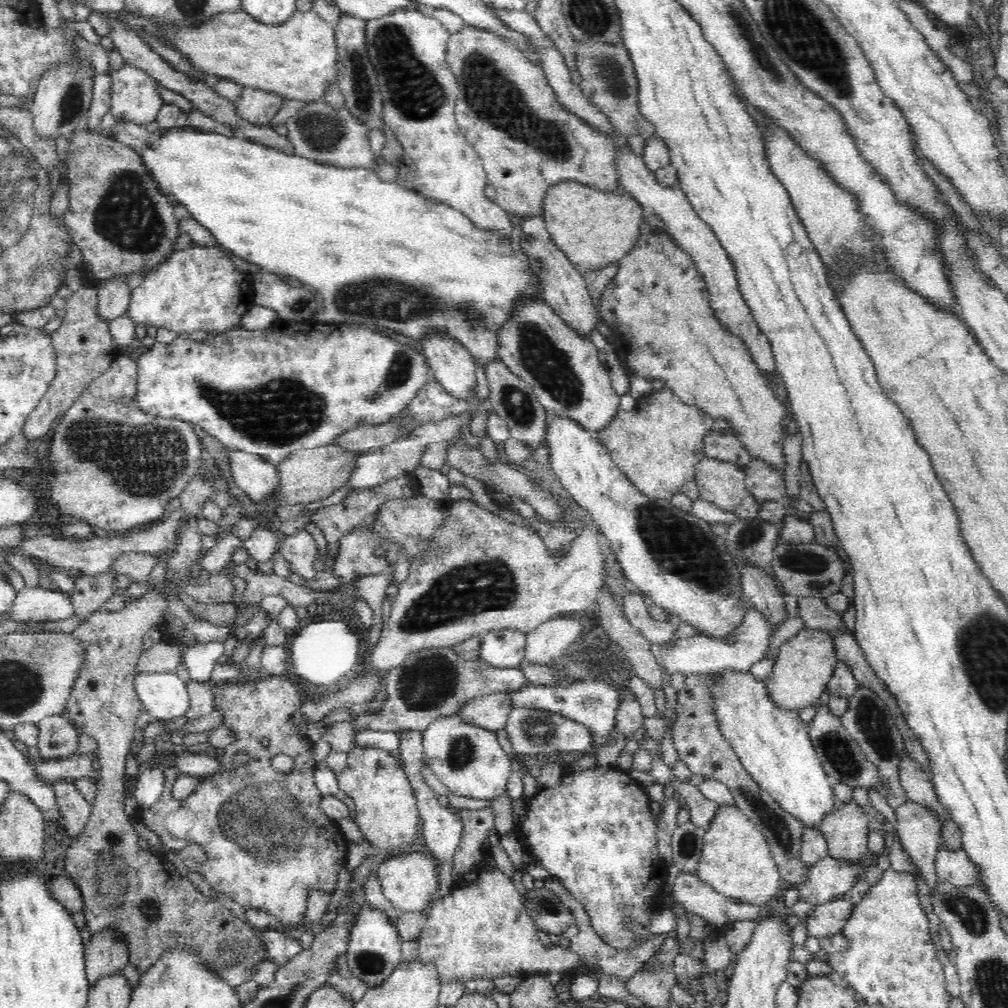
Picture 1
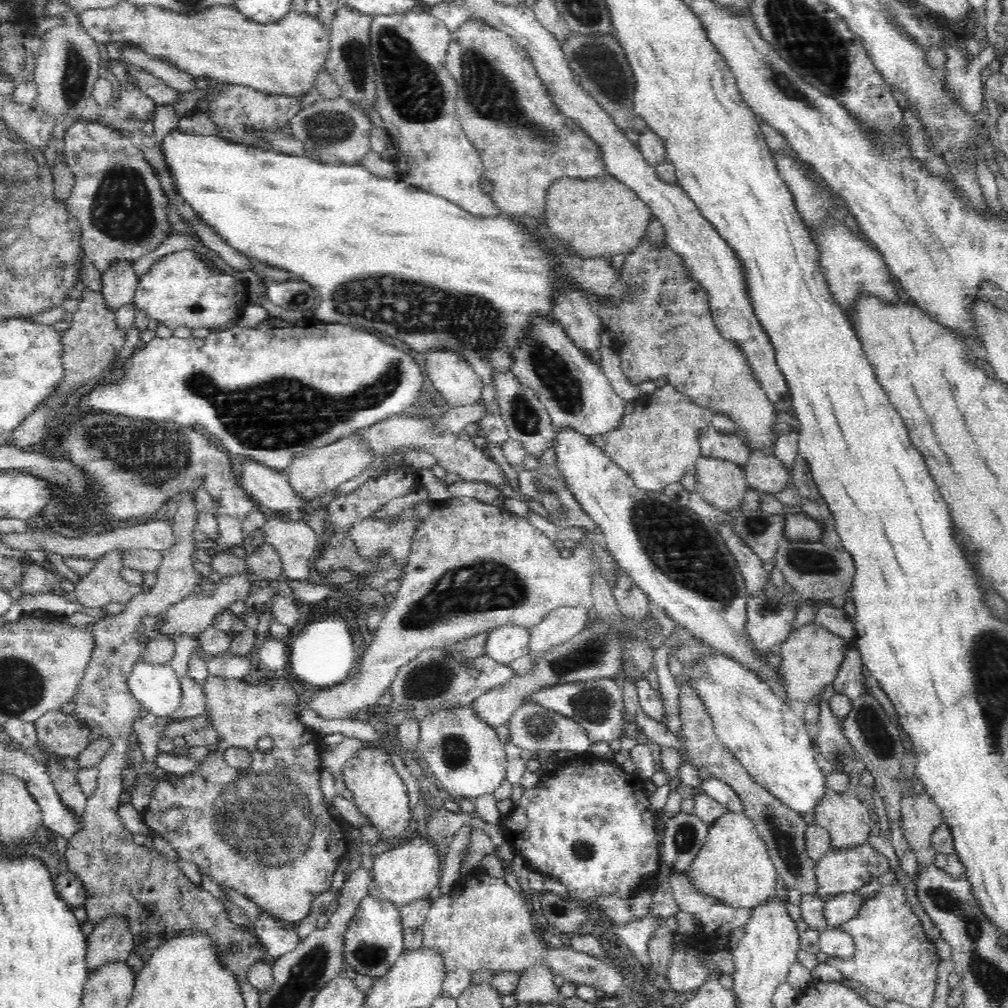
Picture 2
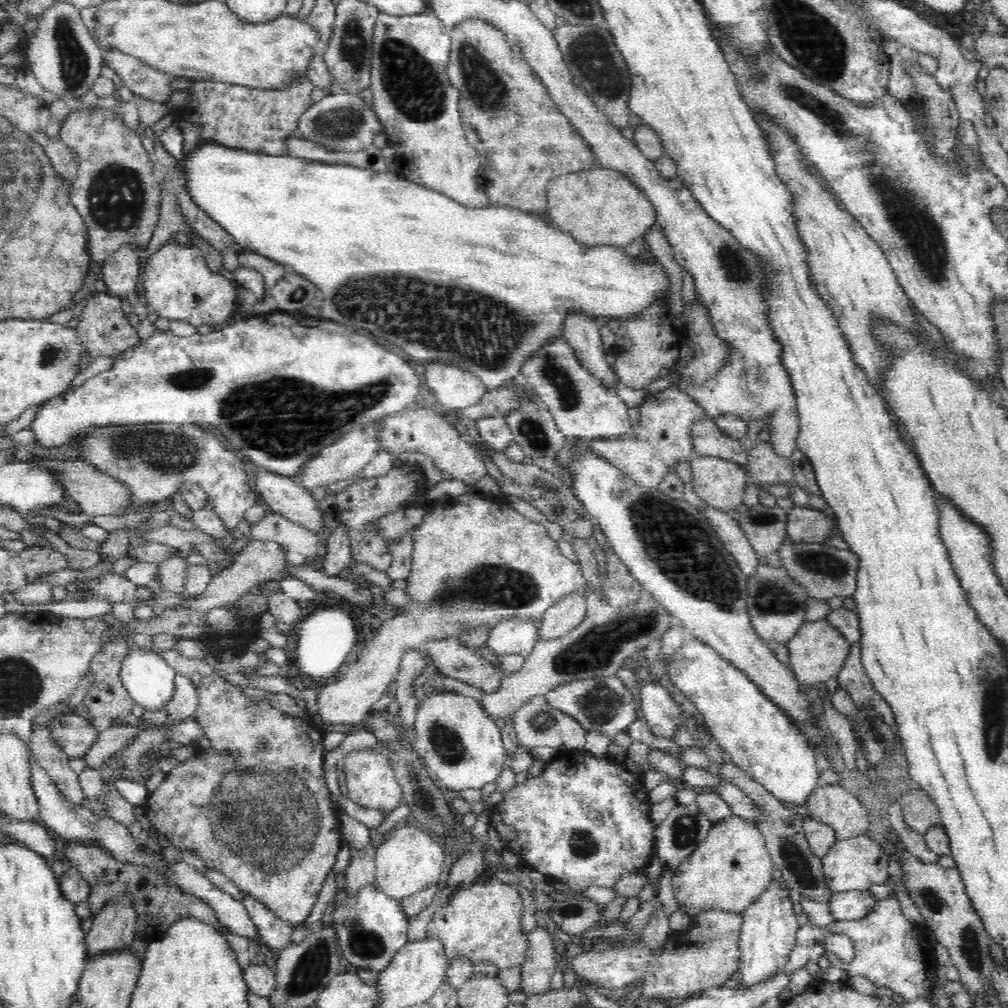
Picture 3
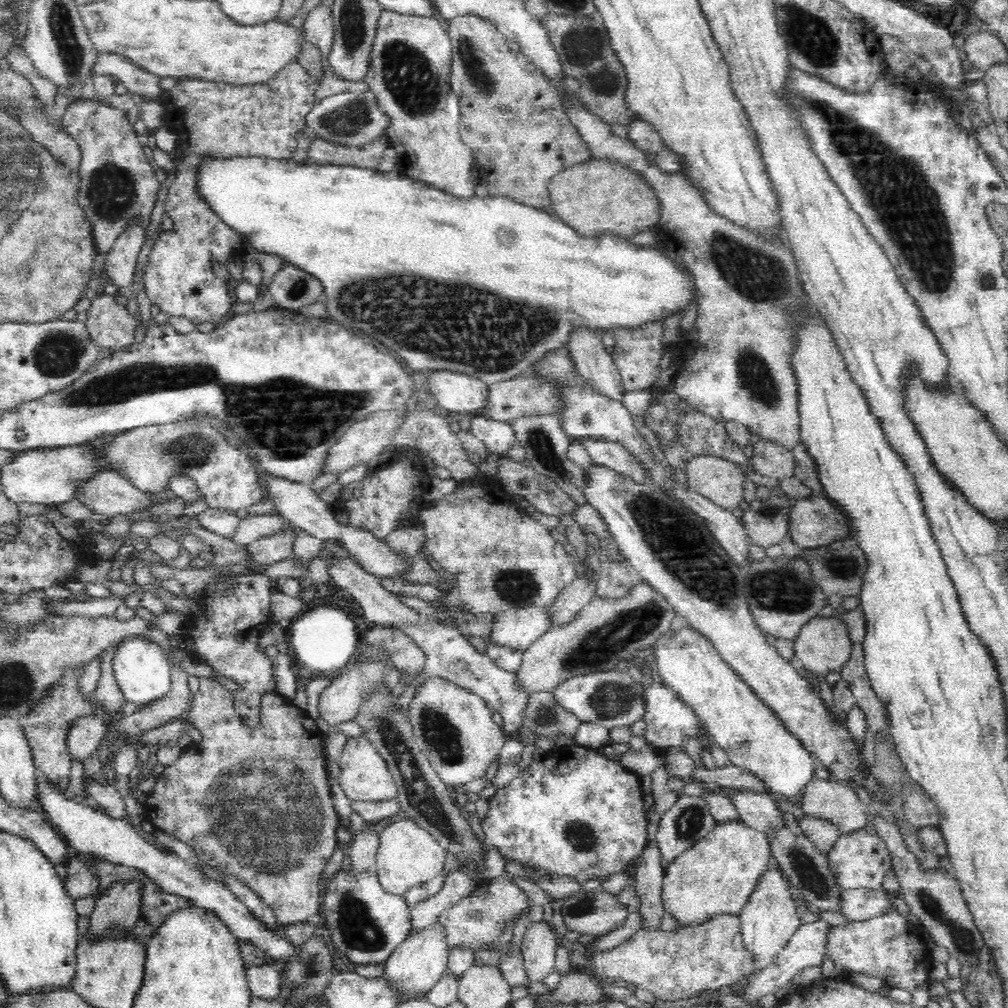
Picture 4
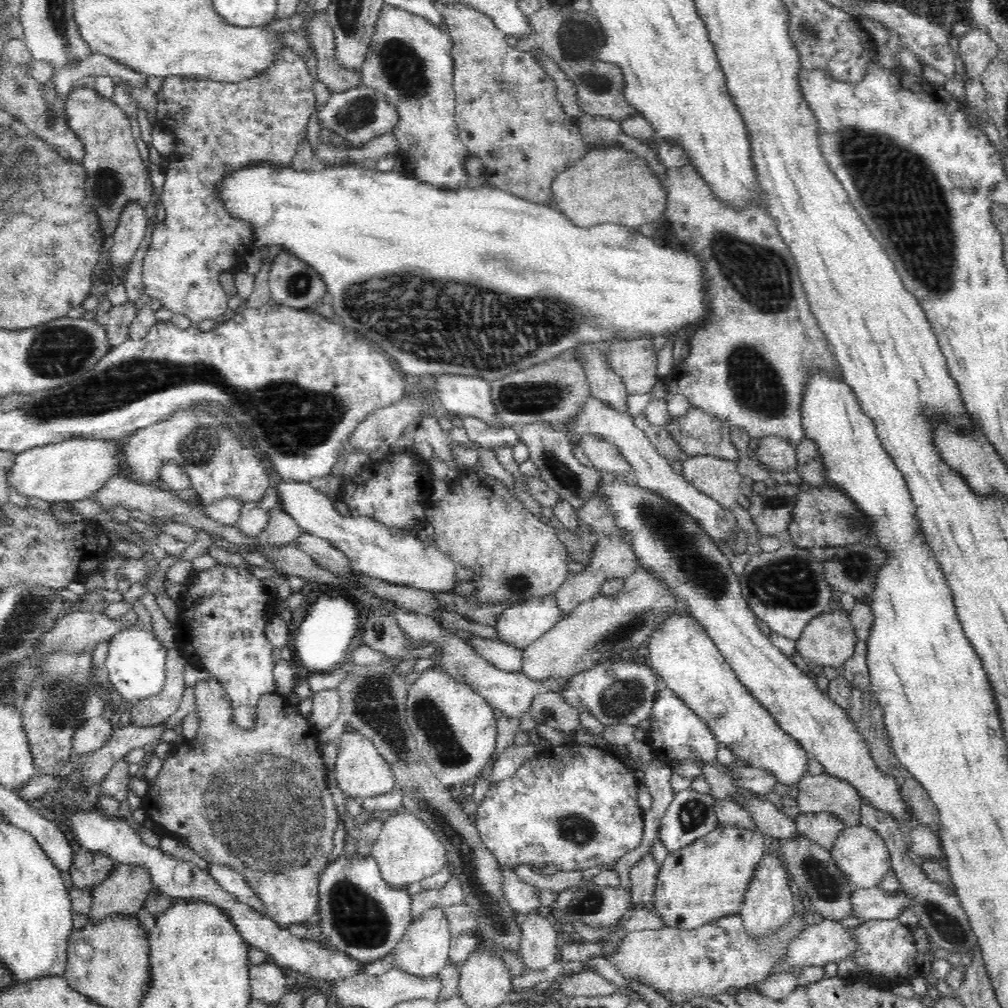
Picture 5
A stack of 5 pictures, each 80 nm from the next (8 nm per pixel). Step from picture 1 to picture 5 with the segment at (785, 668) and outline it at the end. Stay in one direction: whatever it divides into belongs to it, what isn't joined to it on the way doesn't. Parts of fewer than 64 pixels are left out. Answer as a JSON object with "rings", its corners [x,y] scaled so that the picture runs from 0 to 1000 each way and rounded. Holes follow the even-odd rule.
{"rings":[[[833,603],[828,607],[818,606],[802,617],[799,625],[795,628],[795,633],[790,637],[790,648],[801,659],[809,659],[817,663],[823,661],[830,663],[847,649],[850,631],[847,630],[845,616],[840,607]]]}

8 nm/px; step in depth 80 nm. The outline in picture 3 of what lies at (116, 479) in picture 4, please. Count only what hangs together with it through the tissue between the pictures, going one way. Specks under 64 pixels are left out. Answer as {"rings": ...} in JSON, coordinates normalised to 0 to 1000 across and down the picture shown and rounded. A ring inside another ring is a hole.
{"rings":[[[32,452],[26,457],[30,457],[32,461],[46,463],[46,467],[56,475],[56,479],[60,479],[63,483],[63,486],[79,501],[80,507],[83,510],[91,511],[92,513],[103,510],[125,510],[125,502],[129,498],[129,487],[127,487],[127,483],[115,477],[115,475],[99,469],[91,461],[85,460],[79,455],[59,456],[38,452]]]}

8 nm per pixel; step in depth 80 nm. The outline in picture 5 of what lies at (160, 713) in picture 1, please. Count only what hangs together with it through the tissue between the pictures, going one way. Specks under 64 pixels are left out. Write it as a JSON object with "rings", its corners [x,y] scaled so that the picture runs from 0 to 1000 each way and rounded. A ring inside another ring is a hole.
{"rings":[[[139,620],[130,621],[114,629],[108,640],[104,663],[108,677],[119,687],[124,697],[137,698],[142,692],[156,689],[162,684],[168,645],[157,637],[154,629],[141,625]]]}

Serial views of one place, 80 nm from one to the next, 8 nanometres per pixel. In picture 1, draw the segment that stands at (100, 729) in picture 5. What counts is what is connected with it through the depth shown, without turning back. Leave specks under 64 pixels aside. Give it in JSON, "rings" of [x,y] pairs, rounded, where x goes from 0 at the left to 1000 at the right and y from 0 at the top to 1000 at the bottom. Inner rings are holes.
{"rings":[[[58,709],[44,712],[39,722],[39,748],[42,752],[65,751],[75,747],[77,742],[76,722],[67,710]]]}

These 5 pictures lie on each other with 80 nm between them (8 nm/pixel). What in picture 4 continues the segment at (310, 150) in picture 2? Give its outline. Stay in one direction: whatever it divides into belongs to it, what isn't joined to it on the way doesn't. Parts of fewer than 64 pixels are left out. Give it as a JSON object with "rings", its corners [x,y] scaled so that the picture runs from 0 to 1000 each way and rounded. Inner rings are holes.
{"rings":[[[365,89],[361,93],[339,91],[314,101],[304,115],[304,129],[313,137],[346,147],[359,147],[382,134],[387,117],[377,109],[372,94]]]}

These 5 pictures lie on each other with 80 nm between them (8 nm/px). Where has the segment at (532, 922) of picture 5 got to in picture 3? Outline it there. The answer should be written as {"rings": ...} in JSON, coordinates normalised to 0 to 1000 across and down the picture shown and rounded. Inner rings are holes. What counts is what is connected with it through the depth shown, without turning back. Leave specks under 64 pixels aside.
{"rings":[[[532,920],[524,925],[525,941],[523,942],[522,954],[517,958],[516,983],[522,990],[528,987],[539,987],[548,983],[547,972],[552,964],[552,942],[550,932],[541,922]]]}

